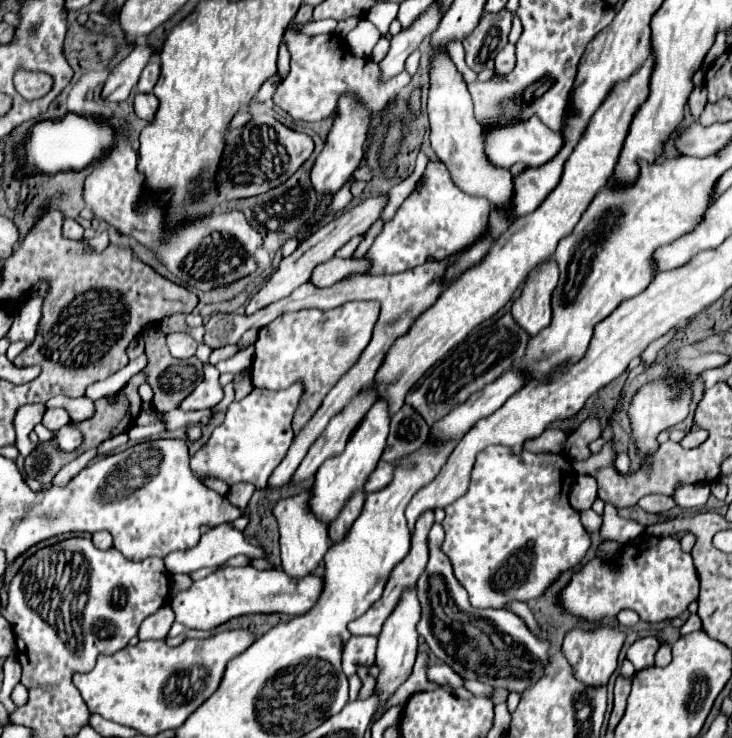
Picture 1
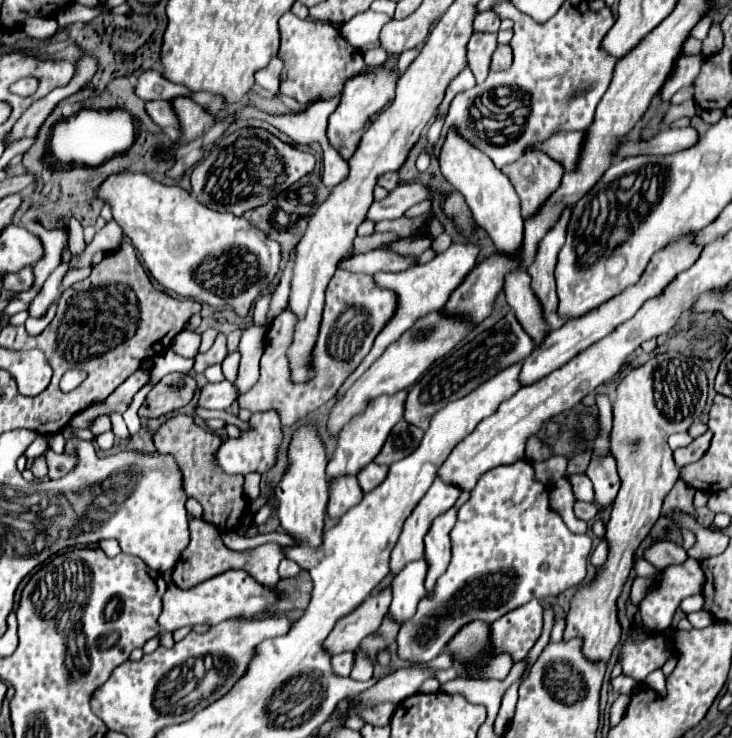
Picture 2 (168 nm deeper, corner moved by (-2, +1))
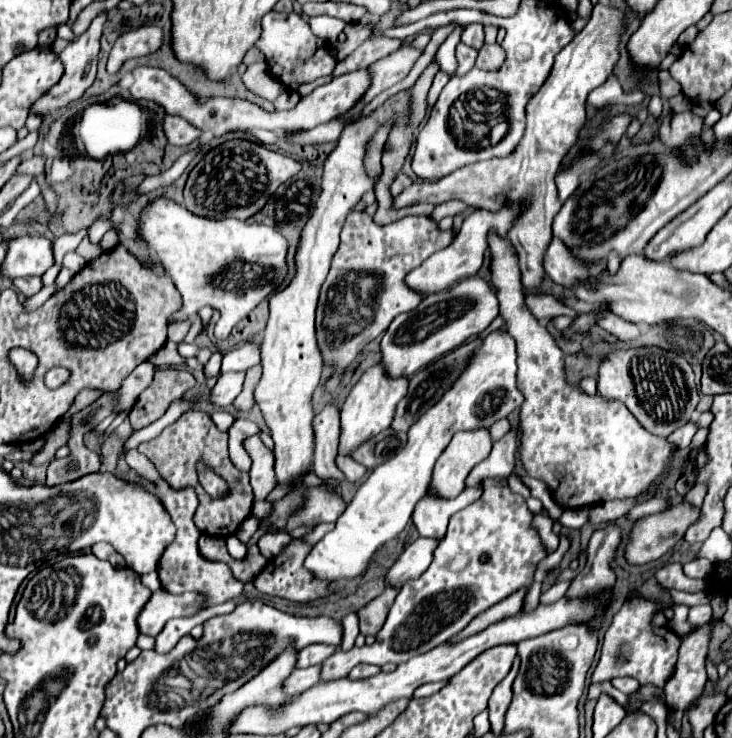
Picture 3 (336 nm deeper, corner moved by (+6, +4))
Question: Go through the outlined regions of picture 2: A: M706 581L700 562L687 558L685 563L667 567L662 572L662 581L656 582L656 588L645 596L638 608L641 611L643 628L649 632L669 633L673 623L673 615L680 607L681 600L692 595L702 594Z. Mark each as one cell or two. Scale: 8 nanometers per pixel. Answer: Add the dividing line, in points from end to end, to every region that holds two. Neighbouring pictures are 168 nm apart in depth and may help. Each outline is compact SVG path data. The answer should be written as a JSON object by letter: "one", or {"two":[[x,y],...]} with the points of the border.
{"A":"one"}

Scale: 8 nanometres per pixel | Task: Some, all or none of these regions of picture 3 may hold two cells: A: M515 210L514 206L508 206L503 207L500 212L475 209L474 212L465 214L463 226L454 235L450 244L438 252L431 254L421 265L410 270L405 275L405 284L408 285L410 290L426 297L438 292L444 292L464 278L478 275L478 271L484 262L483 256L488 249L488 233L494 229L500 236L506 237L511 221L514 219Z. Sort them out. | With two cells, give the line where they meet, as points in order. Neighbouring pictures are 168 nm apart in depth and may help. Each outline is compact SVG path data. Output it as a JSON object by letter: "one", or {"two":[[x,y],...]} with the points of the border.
{"A":"one"}

